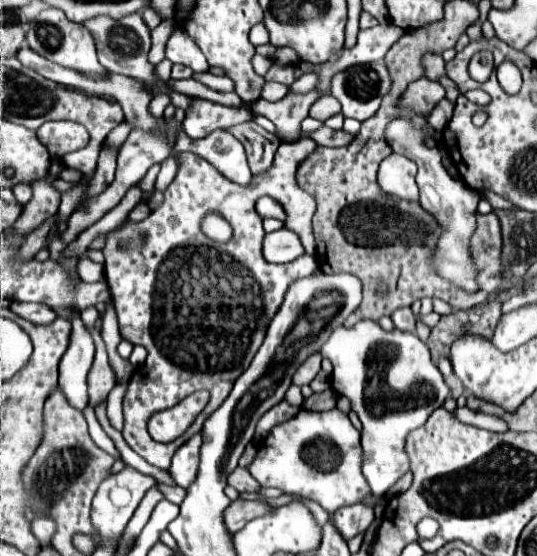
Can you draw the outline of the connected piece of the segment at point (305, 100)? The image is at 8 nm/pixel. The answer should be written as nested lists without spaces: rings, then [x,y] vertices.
[[[310,91],[308,95],[288,93],[284,99],[276,101],[276,103],[258,99],[252,105],[252,111],[268,117],[276,125],[278,137],[284,143],[294,143],[300,139],[300,123],[308,117],[308,109],[318,97],[320,95],[316,91]]]

